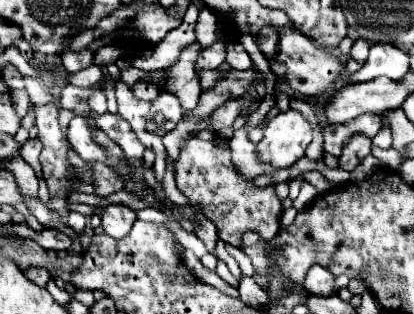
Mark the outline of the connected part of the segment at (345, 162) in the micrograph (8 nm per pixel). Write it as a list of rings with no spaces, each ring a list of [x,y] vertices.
[[[354,134],[352,140],[342,148],[340,156],[340,170],[352,172],[372,150],[372,140],[364,134]]]

